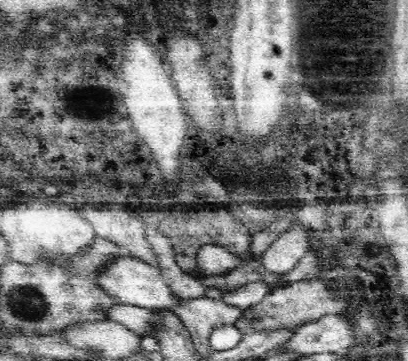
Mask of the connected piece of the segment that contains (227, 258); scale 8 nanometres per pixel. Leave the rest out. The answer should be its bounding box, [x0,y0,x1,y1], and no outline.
[197,244,244,276]

